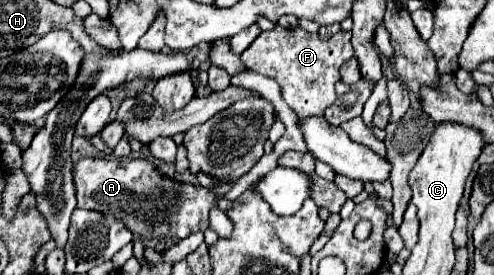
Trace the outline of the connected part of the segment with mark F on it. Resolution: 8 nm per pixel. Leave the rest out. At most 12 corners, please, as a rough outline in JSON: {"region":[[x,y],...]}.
{"region":[[261,32],[241,54],[299,118],[337,100],[351,32]]}

